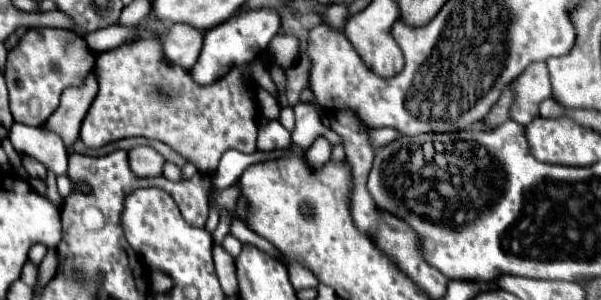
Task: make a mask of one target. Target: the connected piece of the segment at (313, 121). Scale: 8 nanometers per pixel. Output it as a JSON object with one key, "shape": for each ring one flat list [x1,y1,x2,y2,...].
{"shape":[[308,101,308,103,298,103,294,107,294,113,296,113,296,127,292,131,292,145,300,145,304,151,312,145,312,141,320,135,328,137,328,141,332,145,338,145,342,143,342,137,336,135,332,129,324,127,320,123,320,117,318,117,318,107,314,101]]}

